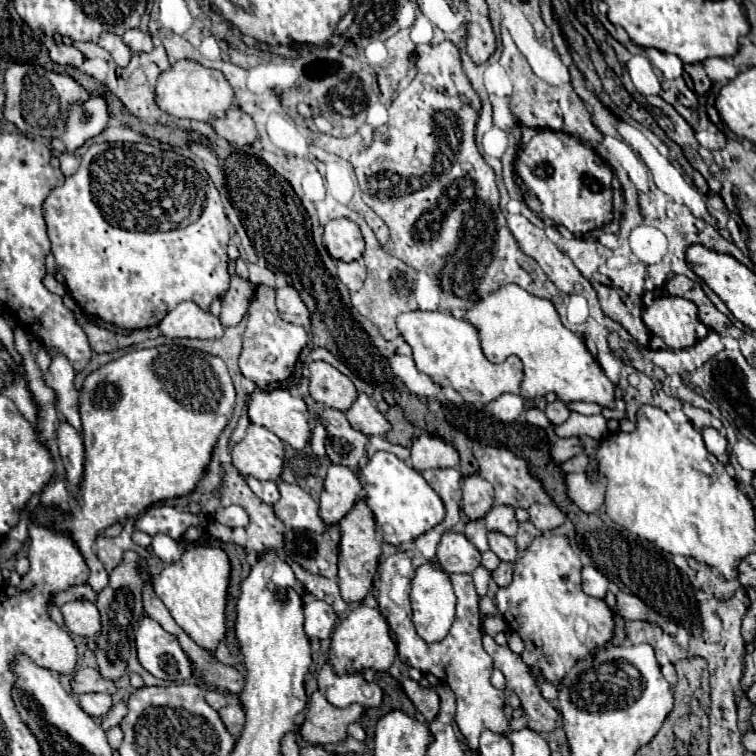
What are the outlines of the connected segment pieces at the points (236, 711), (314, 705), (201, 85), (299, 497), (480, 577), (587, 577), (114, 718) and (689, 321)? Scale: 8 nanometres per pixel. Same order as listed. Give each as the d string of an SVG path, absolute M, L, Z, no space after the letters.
M230 703L230 705L222 707L218 713L220 713L226 729L228 729L234 737L240 737L242 727L244 727L244 709L242 709L240 705L236 705L236 703Z
M314 691L304 711L306 721L302 725L302 737L312 745L336 743L346 737L348 725L358 721L360 715L362 715L360 705L336 709L326 701L326 697L320 691Z
M184 59L160 73L156 83L156 103L168 115L210 123L212 119L224 117L224 113L230 109L230 105L234 103L234 89L230 87L222 71L208 69L196 61Z
M278 479L276 483L280 489L280 501L274 505L274 511L288 527L314 533L326 533L334 527L322 521L318 503L306 491L302 491L298 485L288 485L282 479Z
M480 565L480 567L478 567L474 573L472 573L472 577L474 577L474 585L476 585L476 591L478 591L478 595L480 595L480 597L482 597L482 595L486 595L488 581L490 581L492 573Z
M586 565L582 569L582 585L590 597L598 597L598 599L604 599L608 591L608 579L592 565Z
M126 701L116 703L116 705L110 709L110 713L102 719L102 727L108 731L112 725L120 723L120 721L122 721L122 717L124 717L126 713L128 713L128 705L126 705Z
M658 297L642 315L646 327L662 337L668 347L684 349L696 343L698 307L682 297Z

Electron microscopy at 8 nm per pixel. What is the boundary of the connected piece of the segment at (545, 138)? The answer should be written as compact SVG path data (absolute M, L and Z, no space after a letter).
M550 129L538 131L538 135L532 137L528 145L522 147L516 171L524 181L524 185L528 187L528 191L540 199L544 215L550 217L556 225L562 225L572 233L578 231L584 235L612 221L612 169L604 159L600 159L600 155L594 149L586 147L576 137Z

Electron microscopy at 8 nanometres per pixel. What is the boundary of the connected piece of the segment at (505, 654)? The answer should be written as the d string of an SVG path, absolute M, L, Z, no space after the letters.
M484 633L484 649L486 649L486 653L494 659L494 667L504 673L504 677L506 677L506 687L512 689L514 693L518 693L520 703L522 703L522 707L524 707L524 715L522 715L520 719L514 719L514 721L512 721L512 729L530 727L530 729L534 729L534 731L538 731L538 733L550 733L550 731L554 731L556 725L558 725L560 713L542 697L536 677L532 675L530 667L520 659L520 655L512 653L510 647L506 647L506 645L504 645L504 647L498 645L498 643L496 643L490 635L486 635L486 633Z

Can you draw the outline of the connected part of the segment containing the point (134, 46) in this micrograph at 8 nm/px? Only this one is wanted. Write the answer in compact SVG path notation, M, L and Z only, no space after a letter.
M128 29L122 37L124 37L124 43L126 43L134 53L138 53L138 51L152 51L152 49L154 49L148 31Z

